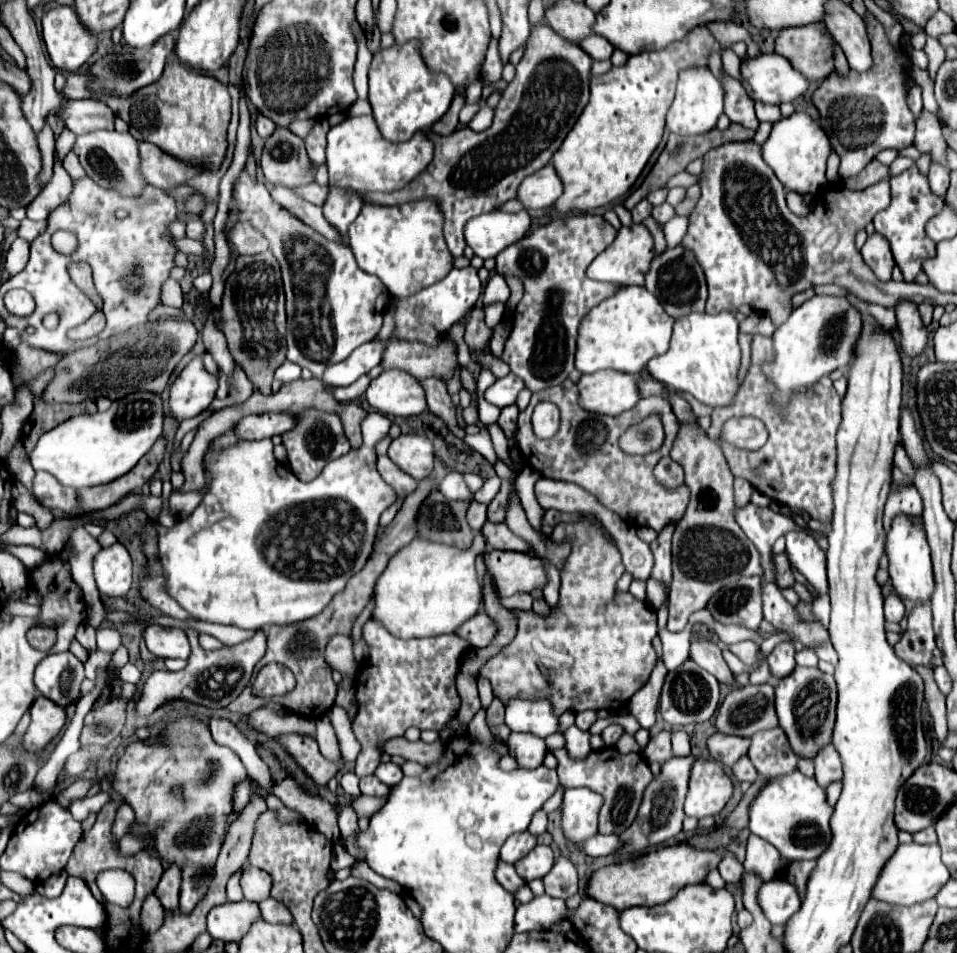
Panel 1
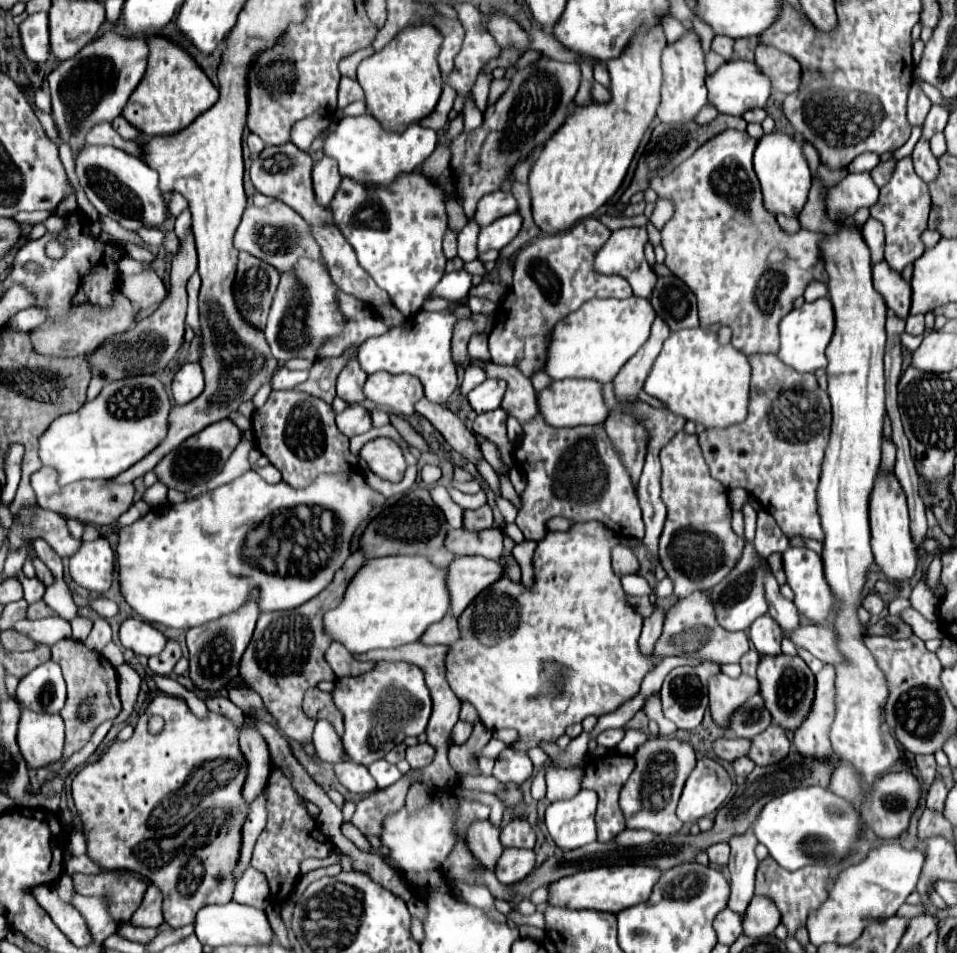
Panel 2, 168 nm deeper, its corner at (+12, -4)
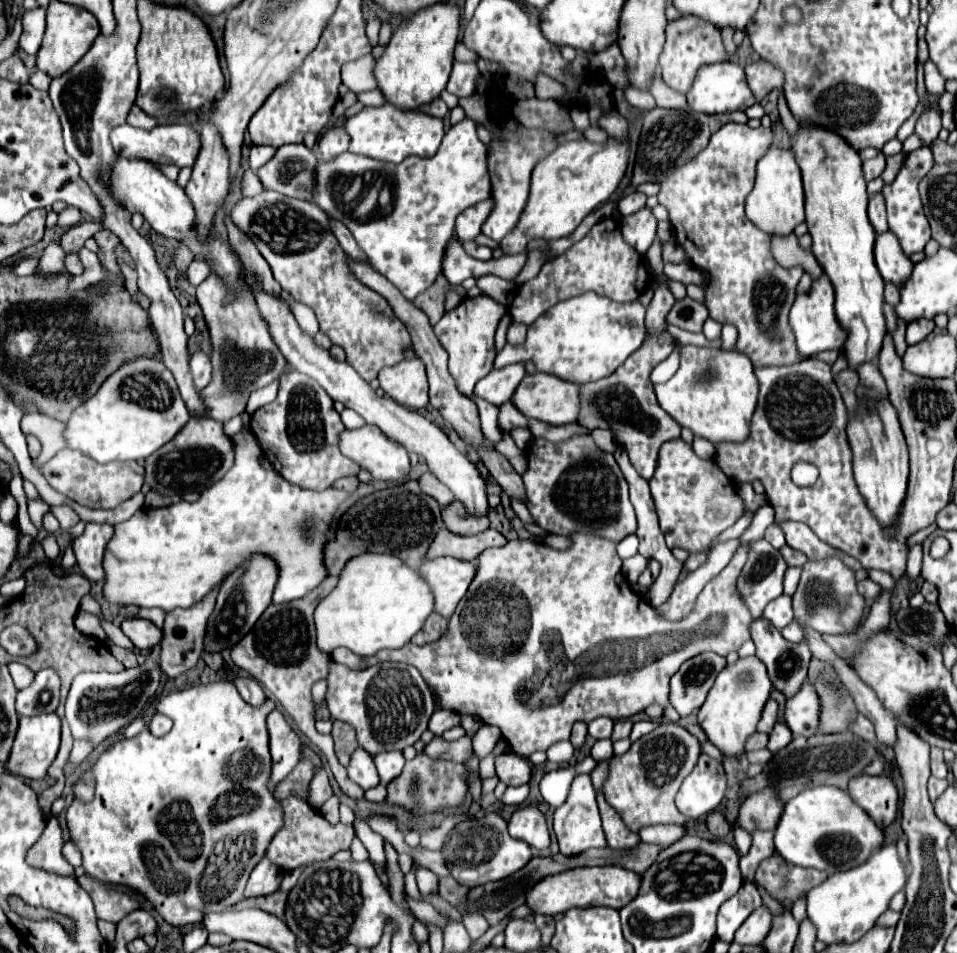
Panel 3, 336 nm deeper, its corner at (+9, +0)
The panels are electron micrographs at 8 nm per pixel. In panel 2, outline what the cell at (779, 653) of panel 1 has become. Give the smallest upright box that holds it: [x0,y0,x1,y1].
[750,614,782,656]

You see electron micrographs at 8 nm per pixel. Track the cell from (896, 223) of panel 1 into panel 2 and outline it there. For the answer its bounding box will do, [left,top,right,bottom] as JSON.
[870,158,930,272]

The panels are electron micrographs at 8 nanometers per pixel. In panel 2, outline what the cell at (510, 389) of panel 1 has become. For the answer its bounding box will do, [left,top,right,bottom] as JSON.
[468,380,506,414]

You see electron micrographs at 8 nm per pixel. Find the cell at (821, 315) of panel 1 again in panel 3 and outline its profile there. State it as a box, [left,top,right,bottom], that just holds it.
[789,274,845,358]

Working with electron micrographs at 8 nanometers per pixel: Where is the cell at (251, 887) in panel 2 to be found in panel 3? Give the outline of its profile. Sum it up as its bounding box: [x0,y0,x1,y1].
[245,858,281,898]

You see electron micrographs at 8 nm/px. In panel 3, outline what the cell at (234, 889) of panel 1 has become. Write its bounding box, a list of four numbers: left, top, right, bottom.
[267,710,301,788]

